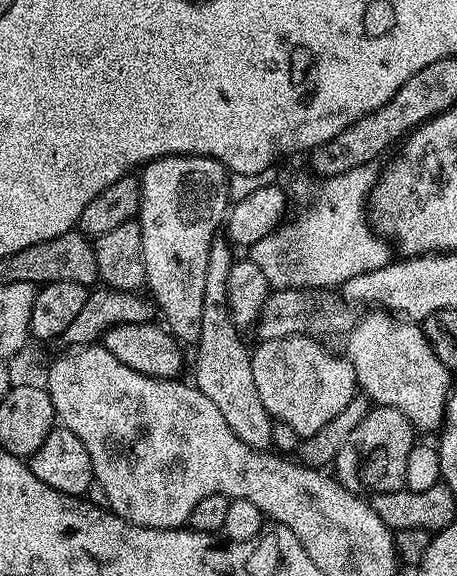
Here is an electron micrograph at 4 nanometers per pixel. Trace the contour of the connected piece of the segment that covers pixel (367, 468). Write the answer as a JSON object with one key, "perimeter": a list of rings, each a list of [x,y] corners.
{"perimeter":[[[369,407],[366,418],[354,426],[350,438],[338,450],[334,475],[346,490],[357,494],[381,496],[398,492],[405,487],[406,462],[414,445],[414,429],[411,422],[393,408]]]}

